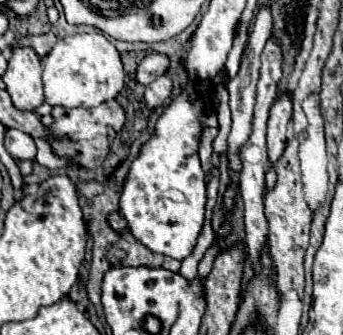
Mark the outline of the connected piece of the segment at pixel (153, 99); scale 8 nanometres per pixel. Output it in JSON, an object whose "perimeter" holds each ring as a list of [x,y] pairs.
{"perimeter":[[[161,75],[153,83],[149,83],[147,89],[145,89],[145,103],[147,103],[147,107],[151,107],[151,109],[163,107],[169,101],[171,91],[173,91],[171,77],[169,75]]]}

